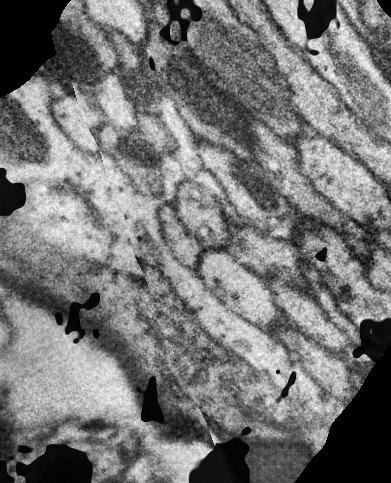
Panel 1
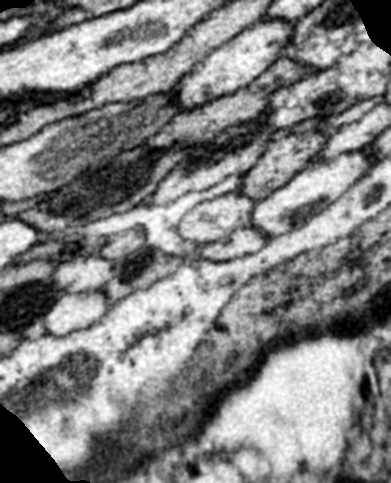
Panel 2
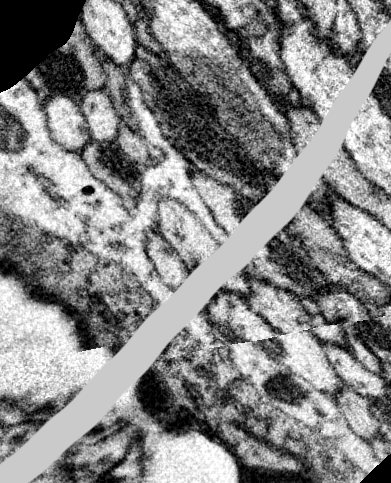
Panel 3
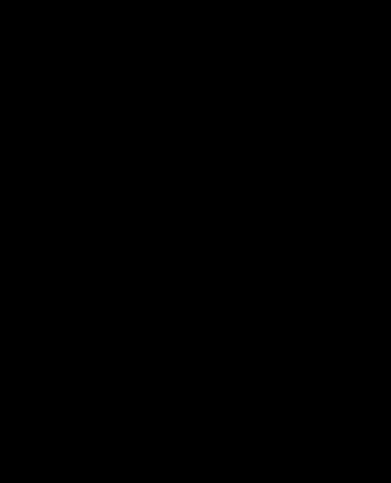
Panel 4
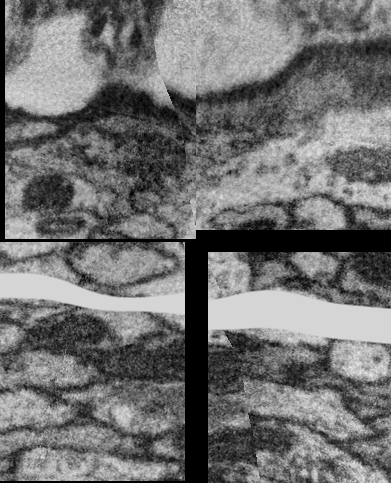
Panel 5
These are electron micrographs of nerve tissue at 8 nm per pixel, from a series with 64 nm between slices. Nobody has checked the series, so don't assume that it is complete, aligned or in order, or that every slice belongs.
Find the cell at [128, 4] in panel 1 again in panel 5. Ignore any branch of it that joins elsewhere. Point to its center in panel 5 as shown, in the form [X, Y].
[355, 360]

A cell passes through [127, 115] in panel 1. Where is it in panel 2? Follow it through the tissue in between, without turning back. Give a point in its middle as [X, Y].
[79, 273]

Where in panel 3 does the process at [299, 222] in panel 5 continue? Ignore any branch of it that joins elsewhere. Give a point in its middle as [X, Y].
[65, 117]

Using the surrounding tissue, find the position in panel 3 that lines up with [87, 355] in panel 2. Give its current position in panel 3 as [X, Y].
[20, 135]

